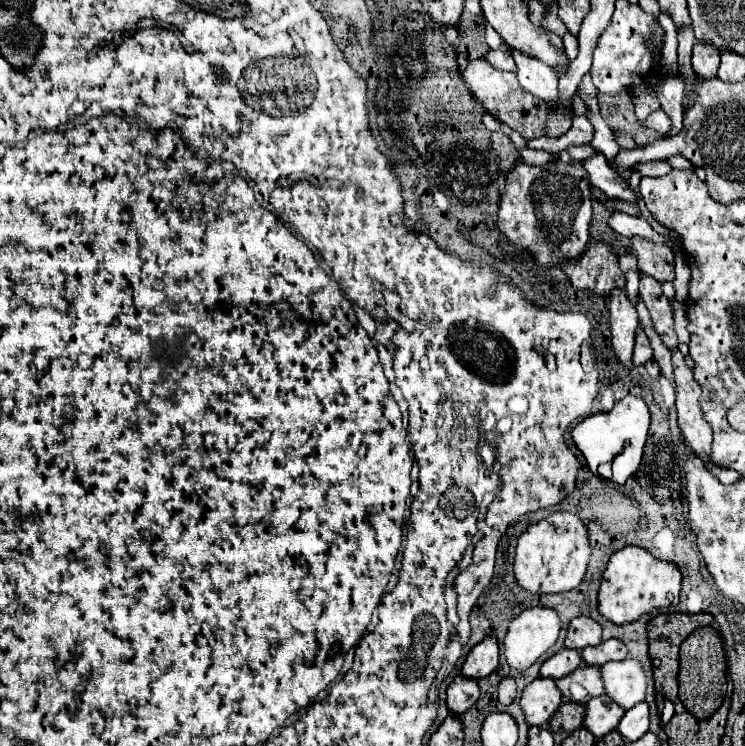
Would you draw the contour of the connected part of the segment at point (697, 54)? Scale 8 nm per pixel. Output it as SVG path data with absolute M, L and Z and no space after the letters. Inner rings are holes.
M700 42L694 44L692 68L694 68L698 78L704 78L704 80L716 78L718 64L720 64L720 52L718 50L712 50L710 46L700 46Z

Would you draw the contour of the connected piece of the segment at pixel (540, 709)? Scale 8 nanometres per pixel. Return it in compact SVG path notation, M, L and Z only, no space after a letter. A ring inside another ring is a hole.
M536 678L524 688L520 698L520 708L530 726L546 724L560 704L560 692L556 690L556 682L550 678Z

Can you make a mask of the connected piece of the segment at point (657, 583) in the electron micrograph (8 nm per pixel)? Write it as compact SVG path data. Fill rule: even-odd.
M626 546L614 552L602 574L598 590L598 612L614 624L628 624L654 608L668 608L678 604L682 574L676 564L656 560L650 552L638 546Z

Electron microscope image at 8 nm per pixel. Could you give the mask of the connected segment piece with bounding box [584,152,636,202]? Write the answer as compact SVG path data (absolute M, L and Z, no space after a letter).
M596 152L586 158L584 168L588 172L588 182L600 188L608 198L624 198L626 202L636 202L636 194L630 190L628 182L620 182L620 176L608 166L604 154Z

